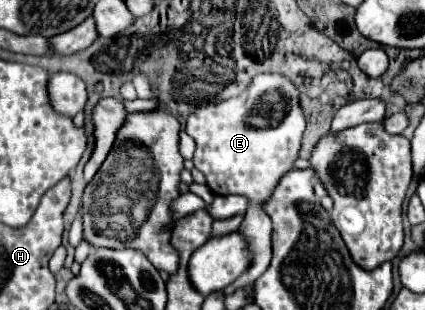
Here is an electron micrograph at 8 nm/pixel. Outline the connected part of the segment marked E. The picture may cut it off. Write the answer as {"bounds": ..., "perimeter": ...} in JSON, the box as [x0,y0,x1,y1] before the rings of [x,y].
{"bounds":[185,74,305,294],"perimeter":[[[257,74],[241,96],[197,106],[187,116],[185,132],[196,142],[193,163],[205,174],[209,188],[215,194],[241,194],[249,200],[249,220],[243,222],[239,230],[251,242],[253,262],[239,280],[221,290],[223,294],[231,294],[237,288],[255,282],[269,266],[273,228],[263,204],[273,194],[281,176],[293,170],[295,160],[299,158],[305,126],[299,88],[281,74]]]}

